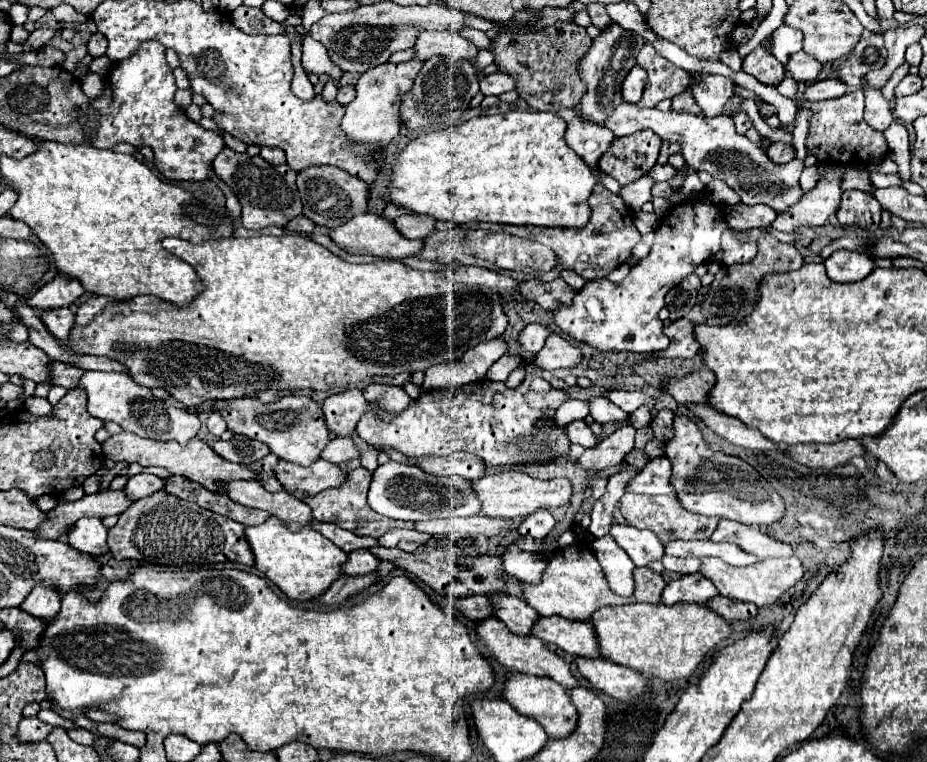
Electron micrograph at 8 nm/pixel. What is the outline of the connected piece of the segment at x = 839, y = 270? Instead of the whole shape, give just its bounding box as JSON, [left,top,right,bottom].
[824,250,874,282]

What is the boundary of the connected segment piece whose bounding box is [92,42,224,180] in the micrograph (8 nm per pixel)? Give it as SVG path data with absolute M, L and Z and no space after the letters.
M144 42L136 50L136 56L112 66L110 82L102 96L92 100L92 108L100 112L92 146L112 148L118 142L150 146L154 150L154 166L168 180L206 180L212 160L224 148L224 140L216 132L200 128L176 106L176 82L166 64L164 50L160 42Z

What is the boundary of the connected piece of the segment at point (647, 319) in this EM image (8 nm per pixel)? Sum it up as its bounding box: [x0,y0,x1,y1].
[552,194,728,354]

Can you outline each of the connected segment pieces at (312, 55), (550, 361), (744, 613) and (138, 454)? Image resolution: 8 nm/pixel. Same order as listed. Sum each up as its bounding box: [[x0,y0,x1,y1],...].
[[302,36,344,80],[536,334,584,370],[706,596,758,622],[102,432,260,492]]

